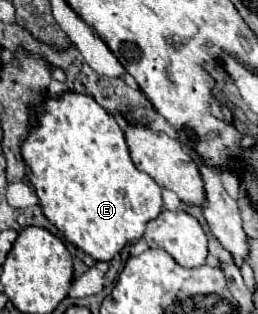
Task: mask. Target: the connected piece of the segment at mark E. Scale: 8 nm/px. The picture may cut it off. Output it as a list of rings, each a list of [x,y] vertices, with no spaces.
[[[67,91],[61,99],[45,99],[39,105],[39,113],[31,117],[31,125],[31,135],[23,143],[21,151],[25,163],[31,167],[29,181],[37,191],[43,215],[69,243],[91,255],[95,261],[109,263],[125,245],[137,243],[145,233],[145,225],[163,211],[161,187],[133,165],[125,133],[117,125],[115,117],[97,105],[93,97]]]

